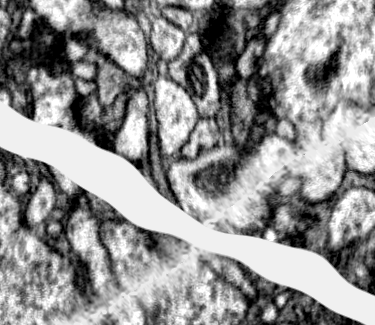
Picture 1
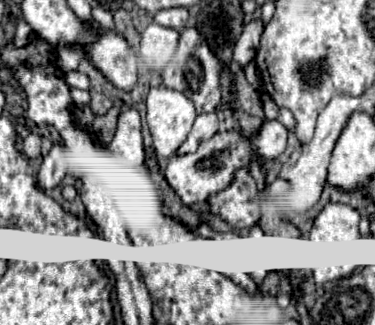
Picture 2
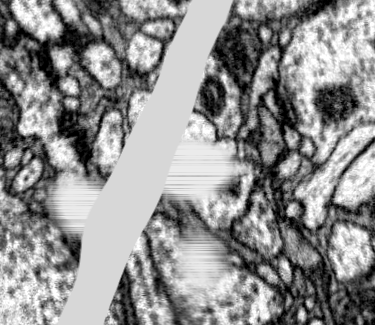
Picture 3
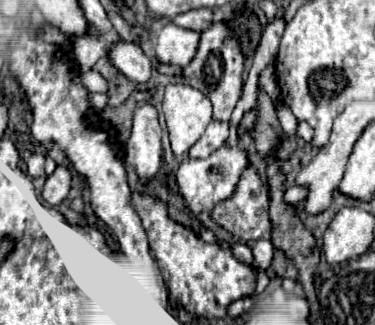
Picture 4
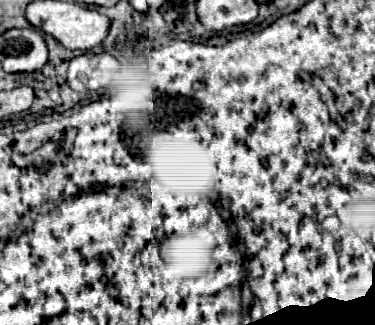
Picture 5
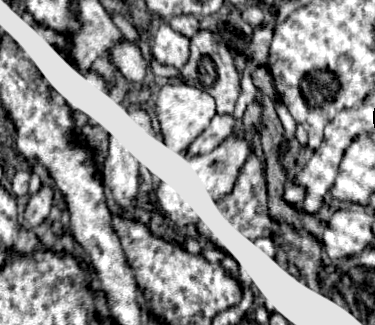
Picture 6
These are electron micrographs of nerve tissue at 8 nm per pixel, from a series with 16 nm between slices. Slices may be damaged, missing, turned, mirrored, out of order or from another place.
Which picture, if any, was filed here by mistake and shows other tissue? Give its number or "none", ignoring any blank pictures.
5

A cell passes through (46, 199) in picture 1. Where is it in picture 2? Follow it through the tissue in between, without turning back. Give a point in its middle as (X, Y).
(54, 168)

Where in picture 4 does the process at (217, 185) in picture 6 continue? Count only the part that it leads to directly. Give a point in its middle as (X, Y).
(203, 184)

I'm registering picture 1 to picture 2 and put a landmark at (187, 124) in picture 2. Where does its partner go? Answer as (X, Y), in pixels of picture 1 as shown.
(190, 124)

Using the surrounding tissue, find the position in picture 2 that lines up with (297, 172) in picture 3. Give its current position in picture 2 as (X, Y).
(284, 149)

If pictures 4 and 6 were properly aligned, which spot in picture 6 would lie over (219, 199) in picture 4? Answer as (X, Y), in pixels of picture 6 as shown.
(219, 197)

